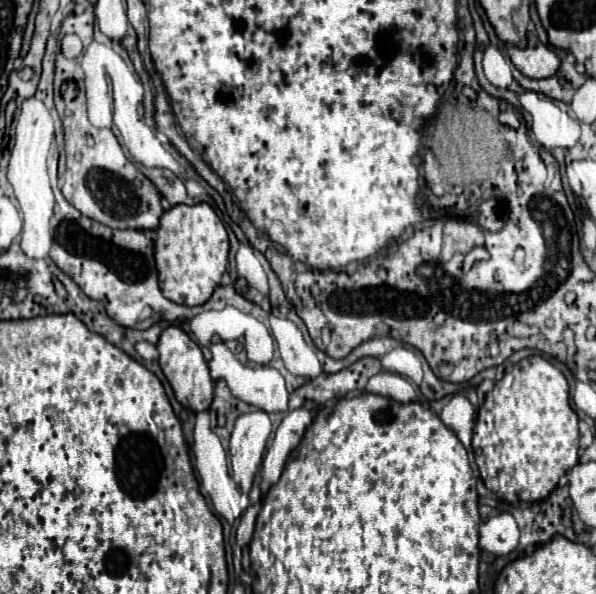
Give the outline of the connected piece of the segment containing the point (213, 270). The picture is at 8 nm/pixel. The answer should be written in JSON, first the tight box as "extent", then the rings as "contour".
{"extent":[155,204,227,306],"contour":[[[179,204],[161,216],[155,240],[155,262],[161,292],[171,302],[185,306],[205,304],[211,298],[213,290],[221,284],[221,276],[227,270],[227,256],[227,230],[209,204]]]}

